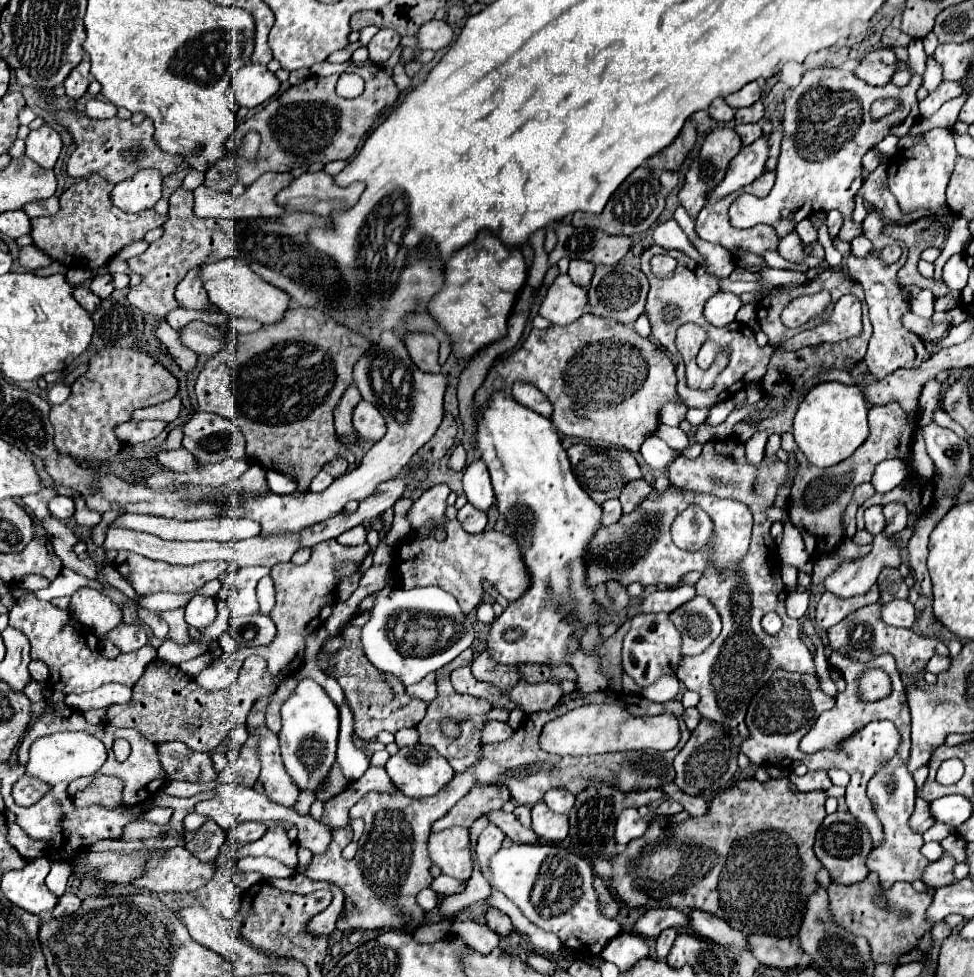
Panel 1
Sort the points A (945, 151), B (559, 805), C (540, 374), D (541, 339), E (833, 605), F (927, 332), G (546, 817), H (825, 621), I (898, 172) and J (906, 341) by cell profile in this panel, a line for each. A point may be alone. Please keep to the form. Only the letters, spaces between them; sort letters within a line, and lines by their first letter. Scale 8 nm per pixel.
A I
B
C D
E H
F
G
J

